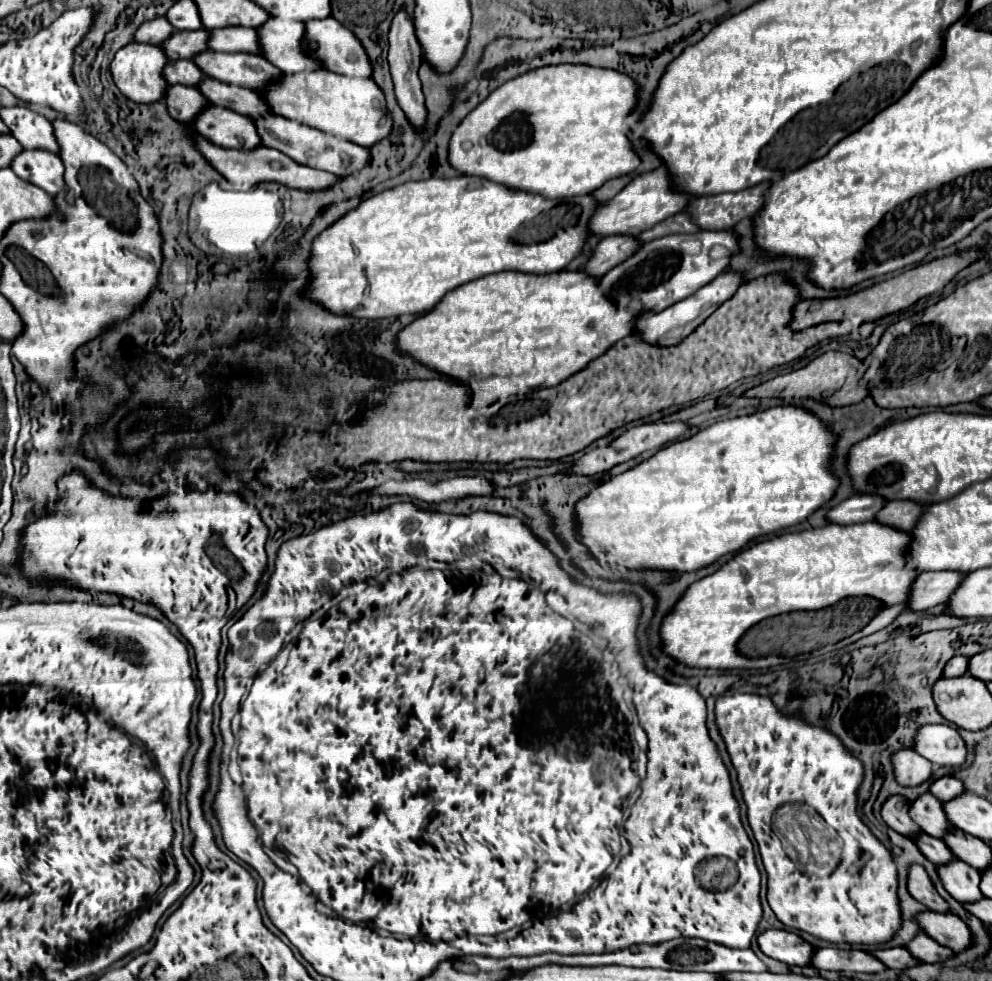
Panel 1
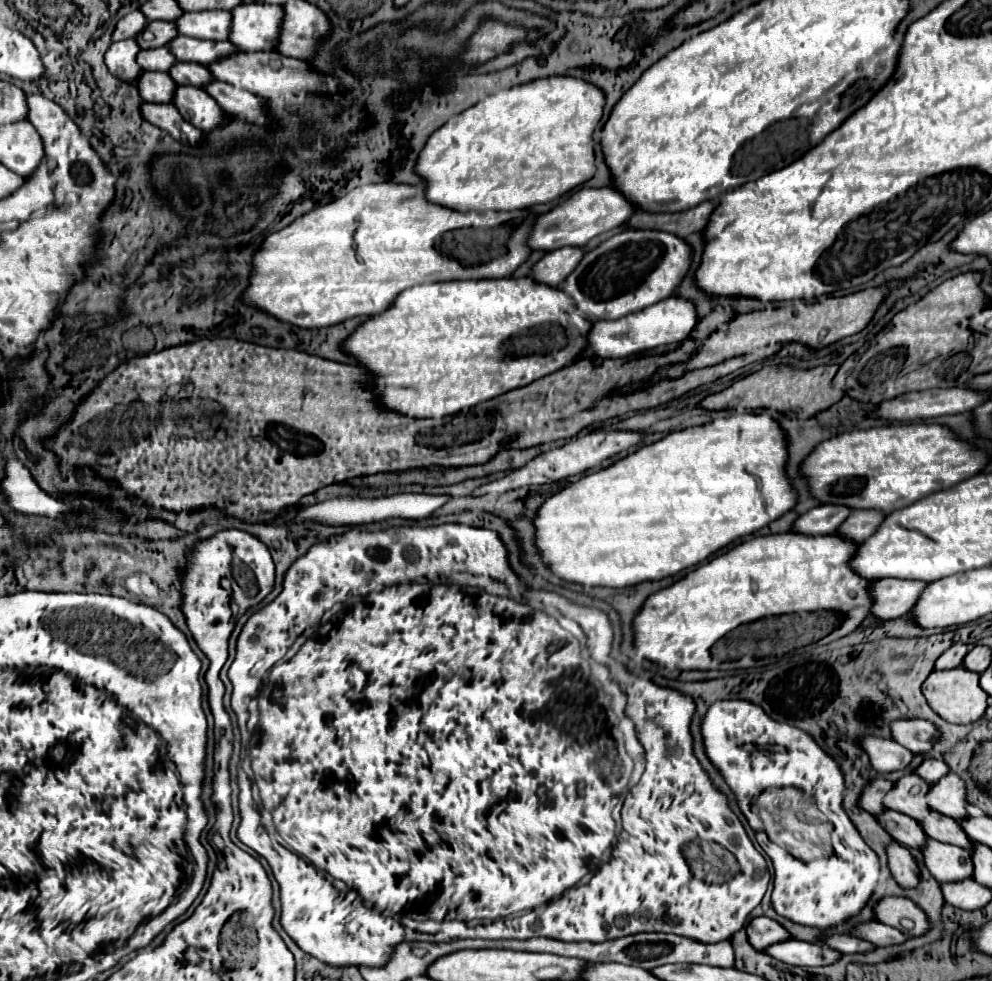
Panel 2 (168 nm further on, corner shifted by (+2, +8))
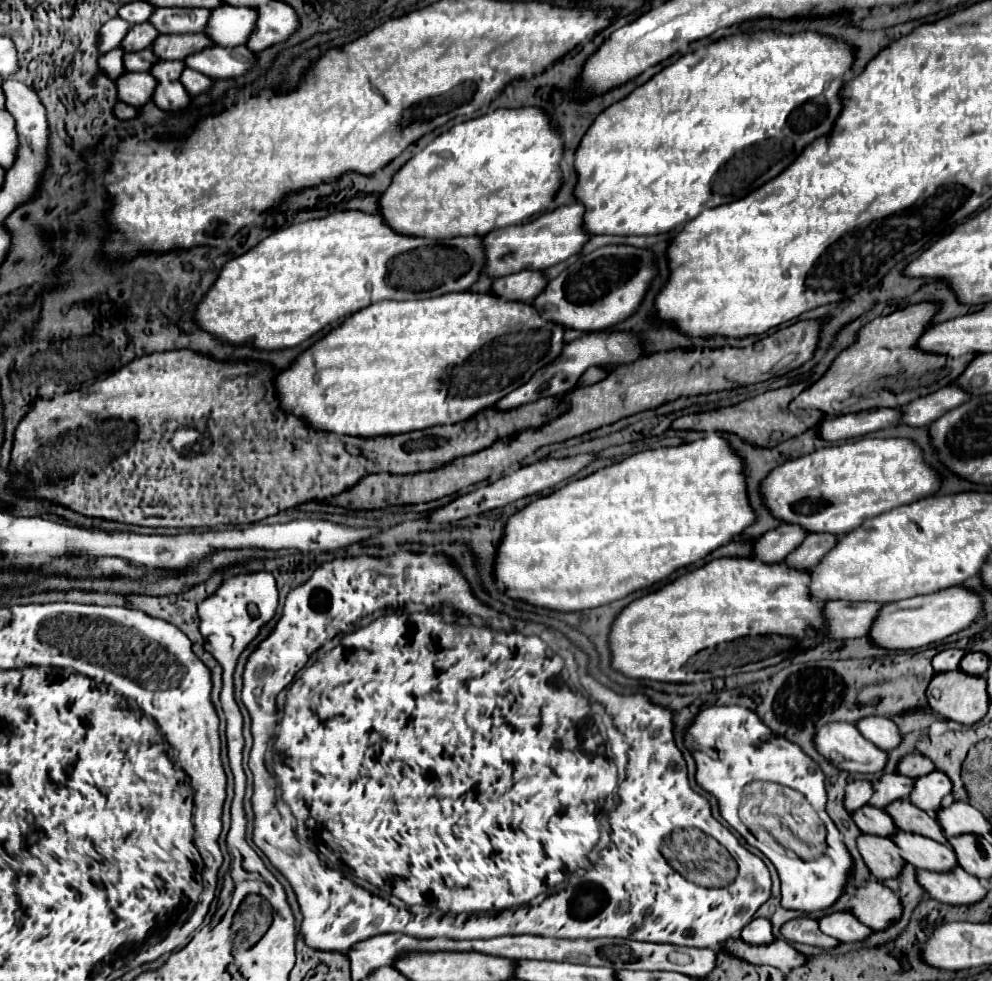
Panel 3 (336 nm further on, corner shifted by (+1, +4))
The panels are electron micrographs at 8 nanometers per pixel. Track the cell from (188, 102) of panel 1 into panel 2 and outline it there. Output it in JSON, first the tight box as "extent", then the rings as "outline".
{"extent":[136,72,176,102],"outline":[[[142,72],[142,78],[138,78],[136,88],[144,102],[172,102],[176,84],[168,72]]]}

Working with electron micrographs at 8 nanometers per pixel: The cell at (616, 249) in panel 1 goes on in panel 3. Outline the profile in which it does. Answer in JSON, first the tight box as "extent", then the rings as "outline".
{"extent":[493,270,547,302],"outline":[[[521,270],[493,282],[493,292],[503,294],[503,298],[519,298],[521,302],[535,300],[547,286],[547,276],[543,270]]]}

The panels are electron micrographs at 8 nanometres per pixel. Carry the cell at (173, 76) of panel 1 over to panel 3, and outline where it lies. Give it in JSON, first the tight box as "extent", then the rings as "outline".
{"extent":[123,48,157,72],"outline":[[[151,48],[141,50],[141,52],[127,52],[127,58],[123,58],[129,72],[149,72],[151,66],[155,64],[155,60],[157,58]]]}

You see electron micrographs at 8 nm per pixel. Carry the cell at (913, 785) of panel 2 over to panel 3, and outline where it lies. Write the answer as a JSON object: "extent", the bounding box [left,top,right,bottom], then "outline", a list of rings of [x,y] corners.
{"extent":[871,774,915,808],"outline":[[[885,774],[879,782],[875,782],[875,794],[871,796],[871,806],[875,808],[887,808],[891,802],[909,798],[913,792],[915,780],[903,776],[903,774]]]}

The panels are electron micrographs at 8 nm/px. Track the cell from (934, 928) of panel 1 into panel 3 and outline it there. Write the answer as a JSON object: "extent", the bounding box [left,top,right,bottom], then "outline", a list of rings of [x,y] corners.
{"extent":[851,880,903,932],"outline":[[[871,880],[855,896],[851,912],[857,916],[859,922],[879,932],[879,930],[887,930],[893,922],[899,922],[903,914],[903,906],[895,892],[885,888],[881,882]]]}

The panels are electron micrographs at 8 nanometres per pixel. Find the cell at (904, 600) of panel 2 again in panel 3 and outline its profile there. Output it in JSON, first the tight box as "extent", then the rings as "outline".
{"extent":[827,600,883,638],"outline":[[[831,600],[827,602],[827,628],[829,638],[861,638],[867,636],[883,602],[849,602],[849,600]]]}

